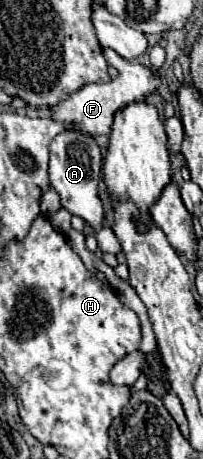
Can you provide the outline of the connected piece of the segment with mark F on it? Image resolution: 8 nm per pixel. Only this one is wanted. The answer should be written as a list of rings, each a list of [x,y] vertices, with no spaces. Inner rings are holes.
[[[107,48],[103,50],[103,54],[108,65],[117,69],[117,79],[105,83],[105,85],[85,85],[83,89],[79,89],[77,93],[73,93],[71,97],[67,97],[63,103],[59,103],[57,107],[53,107],[53,119],[57,121],[67,121],[67,123],[75,123],[79,131],[89,133],[93,137],[97,135],[109,135],[111,133],[111,123],[117,111],[121,111],[123,107],[143,101],[145,97],[149,97],[151,93],[155,93],[161,85],[161,77],[159,71],[143,67],[139,63],[127,61],[118,55],[114,50]]]

